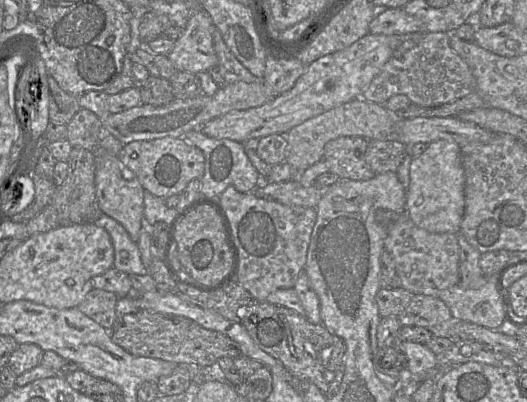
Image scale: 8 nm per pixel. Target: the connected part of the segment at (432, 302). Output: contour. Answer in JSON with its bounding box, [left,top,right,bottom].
[397,295,452,328]

